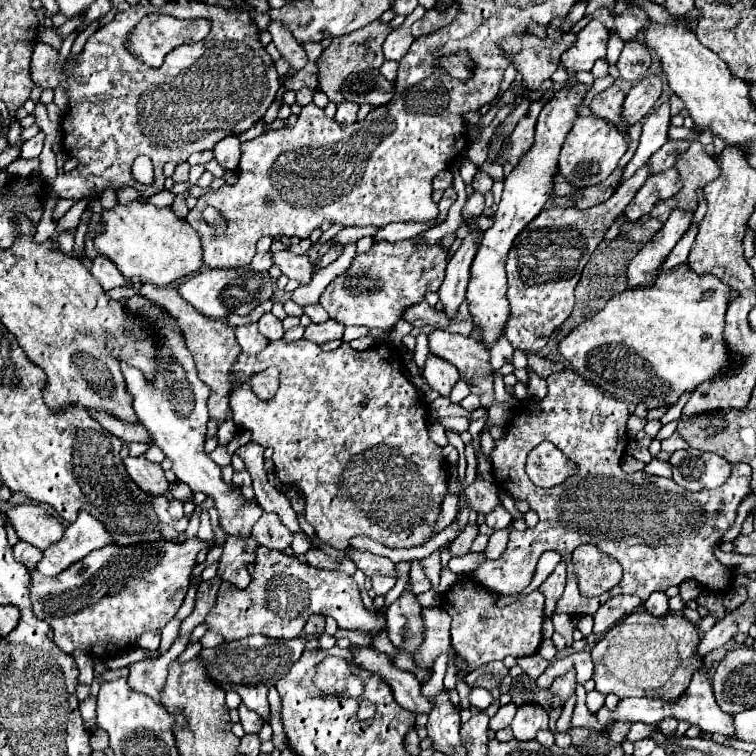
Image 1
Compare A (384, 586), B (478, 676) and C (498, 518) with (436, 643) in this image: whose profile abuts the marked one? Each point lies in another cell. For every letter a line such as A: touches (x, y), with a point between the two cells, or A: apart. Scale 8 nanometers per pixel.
A: apart
B: apart
C: apart

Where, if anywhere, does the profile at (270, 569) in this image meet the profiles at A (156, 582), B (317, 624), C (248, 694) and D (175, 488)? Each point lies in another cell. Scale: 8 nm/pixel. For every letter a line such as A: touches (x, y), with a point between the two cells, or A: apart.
A: apart
B: touches (310, 616)
C: touches (264, 636)
D: apart

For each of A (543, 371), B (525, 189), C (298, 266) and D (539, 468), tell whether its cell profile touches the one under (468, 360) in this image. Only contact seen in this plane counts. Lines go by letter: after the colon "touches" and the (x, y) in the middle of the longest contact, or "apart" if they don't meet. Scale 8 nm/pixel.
A: apart
B: touches (484, 345)
C: apart
D: apart

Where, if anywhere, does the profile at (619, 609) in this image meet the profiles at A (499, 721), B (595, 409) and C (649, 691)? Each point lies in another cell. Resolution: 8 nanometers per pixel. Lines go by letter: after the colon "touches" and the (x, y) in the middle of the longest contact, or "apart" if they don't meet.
A: apart
B: touches (618, 595)
C: touches (621, 620)

